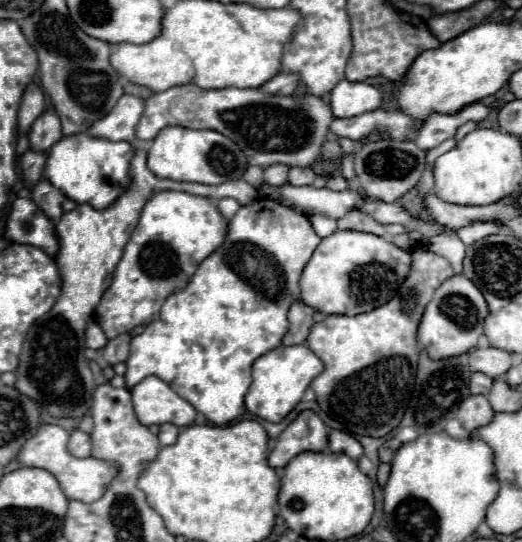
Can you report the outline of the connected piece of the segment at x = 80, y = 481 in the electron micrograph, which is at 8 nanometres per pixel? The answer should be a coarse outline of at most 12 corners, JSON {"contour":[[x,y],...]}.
{"contour":[[39,425],[17,453],[23,467],[49,471],[67,499],[103,495],[115,467],[77,459],[69,431]]}

